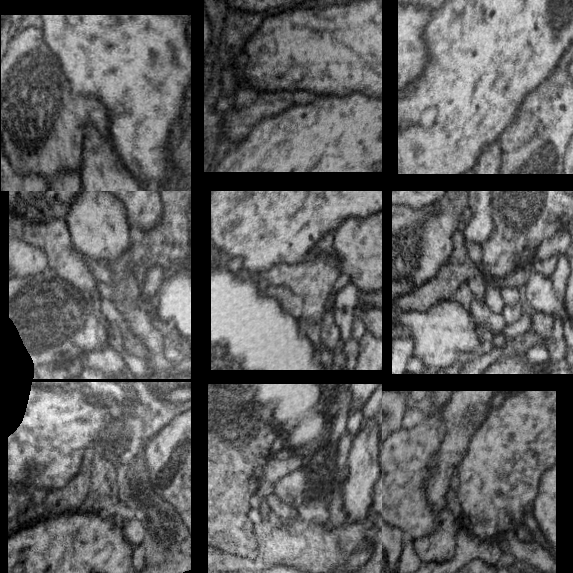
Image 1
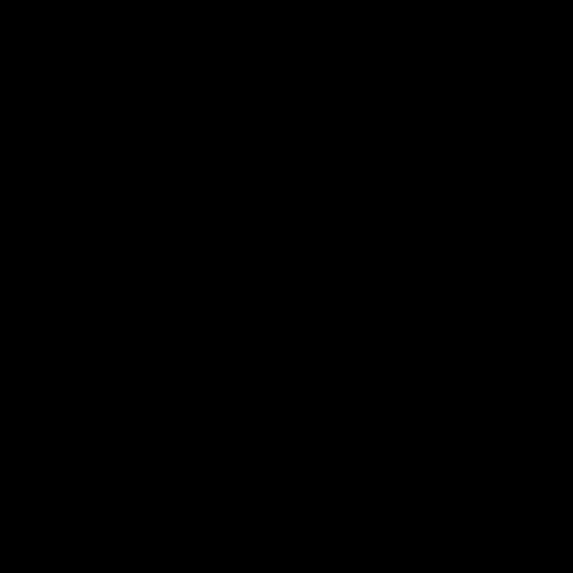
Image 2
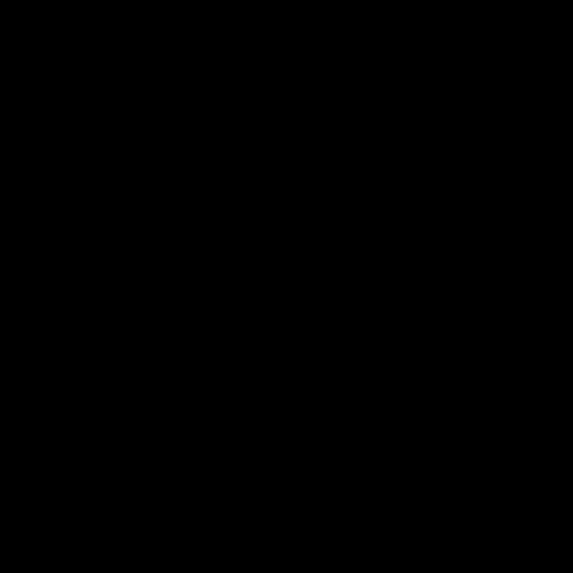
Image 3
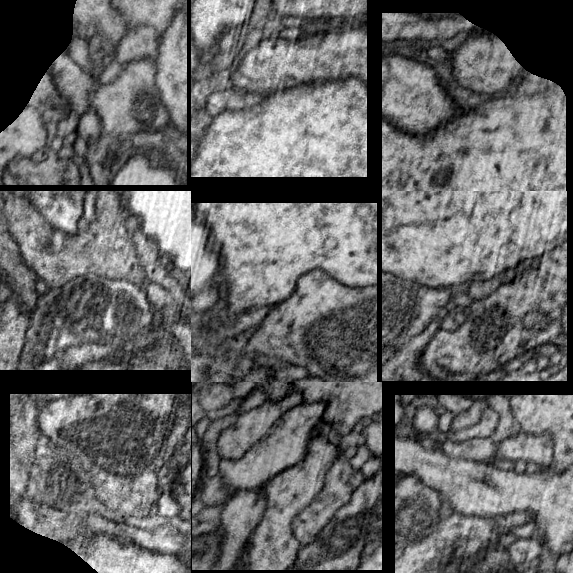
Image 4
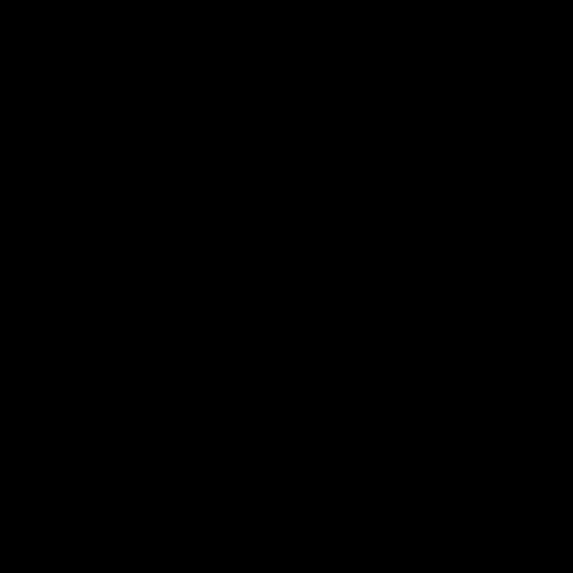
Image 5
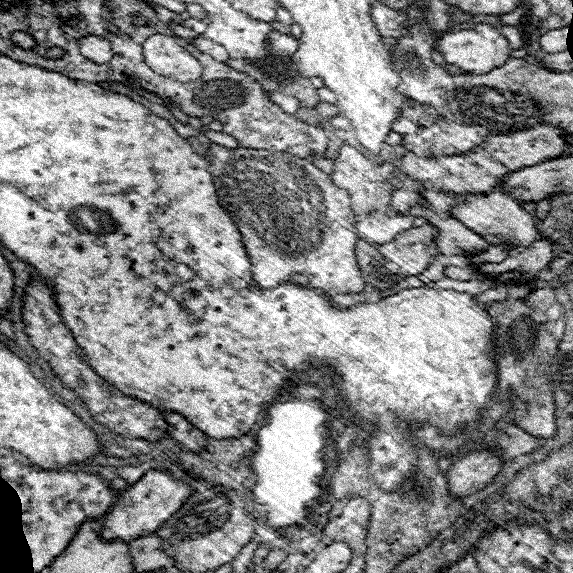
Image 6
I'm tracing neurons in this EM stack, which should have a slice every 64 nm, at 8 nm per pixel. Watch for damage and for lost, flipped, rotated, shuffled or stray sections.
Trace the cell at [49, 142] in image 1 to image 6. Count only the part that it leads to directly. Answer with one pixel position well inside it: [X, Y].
[96, 567]

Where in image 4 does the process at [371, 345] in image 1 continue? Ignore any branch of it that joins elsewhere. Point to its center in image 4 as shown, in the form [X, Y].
[250, 427]

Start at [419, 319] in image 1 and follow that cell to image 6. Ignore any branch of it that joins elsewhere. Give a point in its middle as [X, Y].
[369, 185]

